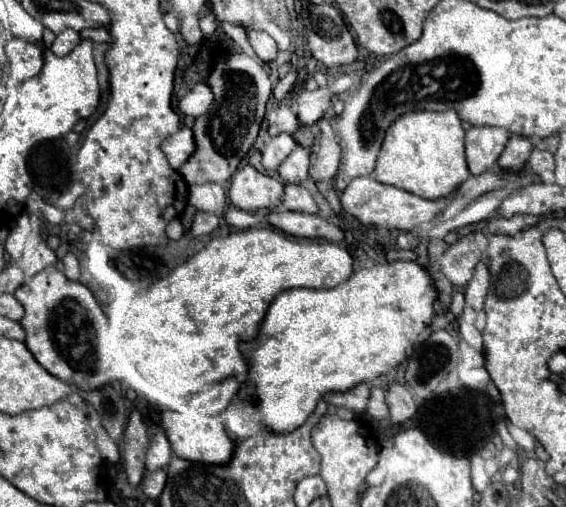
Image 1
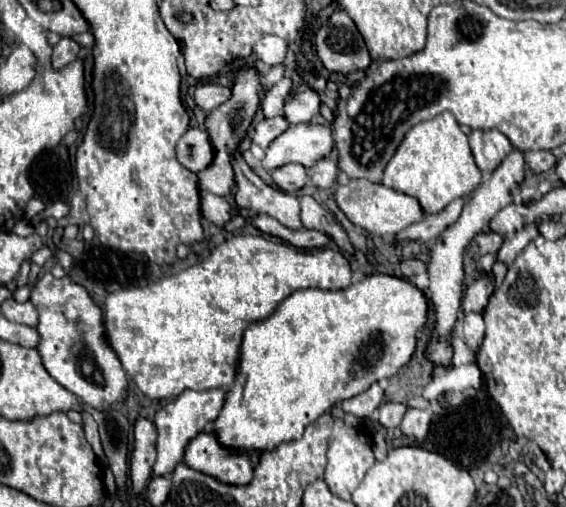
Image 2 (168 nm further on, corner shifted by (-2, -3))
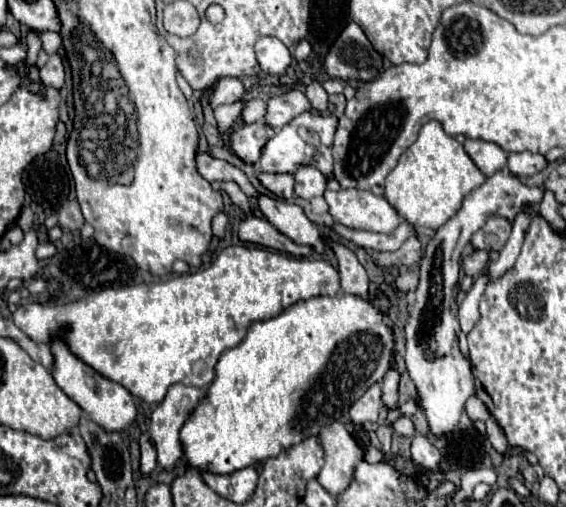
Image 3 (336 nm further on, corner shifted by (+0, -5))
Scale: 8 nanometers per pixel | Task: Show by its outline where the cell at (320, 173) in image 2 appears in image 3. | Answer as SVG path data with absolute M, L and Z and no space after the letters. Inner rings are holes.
M312 166L298 168L298 172L294 174L294 180L296 180L294 194L304 200L310 200L314 196L322 196L326 190L326 178L322 176L320 170L316 170Z

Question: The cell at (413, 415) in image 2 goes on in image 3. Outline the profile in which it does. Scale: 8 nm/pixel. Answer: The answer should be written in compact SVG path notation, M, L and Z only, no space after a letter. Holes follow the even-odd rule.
M414 436L412 438L412 460L424 466L426 470L438 470L442 462L442 454L430 442L428 436Z

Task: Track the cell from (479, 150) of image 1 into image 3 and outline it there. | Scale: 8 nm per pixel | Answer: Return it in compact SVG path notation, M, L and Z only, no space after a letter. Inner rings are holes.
M466 140L464 150L484 176L492 176L494 172L498 172L506 166L506 152L492 142Z

